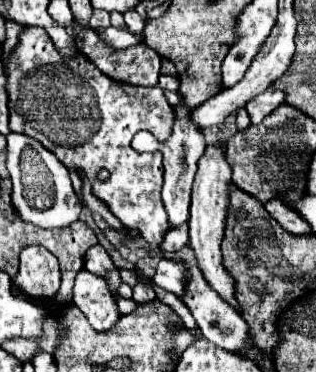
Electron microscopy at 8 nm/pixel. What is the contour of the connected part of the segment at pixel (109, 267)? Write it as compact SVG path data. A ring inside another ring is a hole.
M93 245L87 255L85 255L85 269L91 271L93 275L101 275L105 283L109 283L109 291L113 291L115 297L119 297L119 285L123 283L119 269L113 265L111 257L101 245Z

